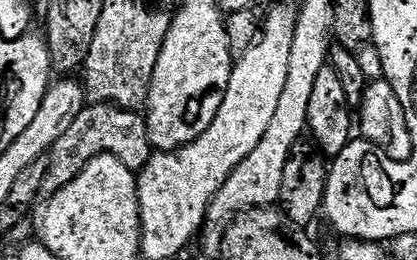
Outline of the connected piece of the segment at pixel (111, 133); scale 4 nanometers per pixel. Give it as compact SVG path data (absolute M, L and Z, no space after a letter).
M90 104L78 113L76 120L72 120L72 128L68 128L68 132L64 132L64 136L60 136L50 150L48 172L42 189L53 192L64 188L64 184L76 180L83 168L101 154L116 156L116 160L123 162L129 170L137 172L148 164L151 153L146 119L141 113L109 104Z

